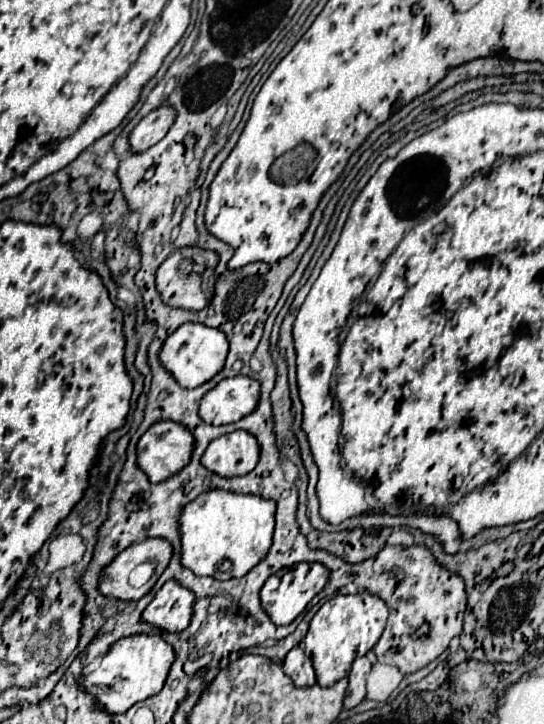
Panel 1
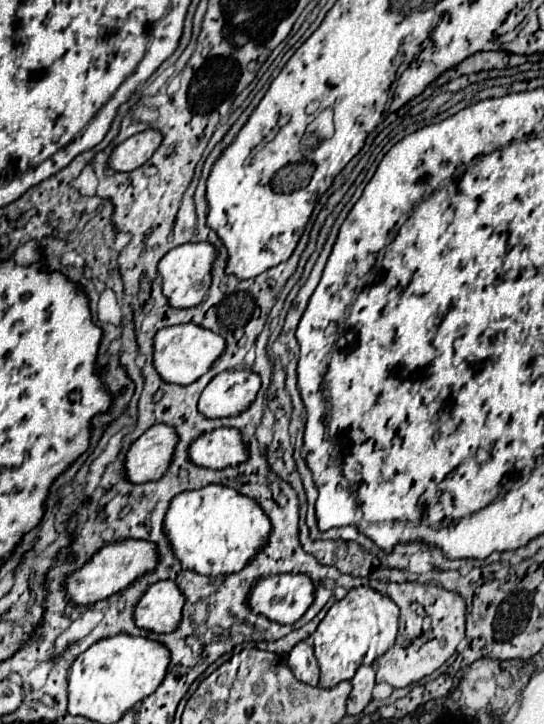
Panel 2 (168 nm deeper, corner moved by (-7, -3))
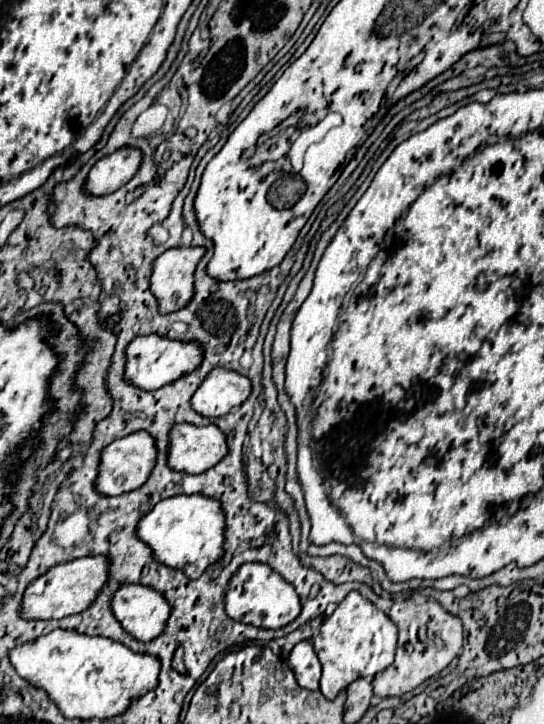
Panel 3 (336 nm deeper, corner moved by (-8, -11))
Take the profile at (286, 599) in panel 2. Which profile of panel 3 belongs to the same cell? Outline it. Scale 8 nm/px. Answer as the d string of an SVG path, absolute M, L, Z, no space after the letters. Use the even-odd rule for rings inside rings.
M245 563L229 581L225 593L225 611L239 623L251 623L263 629L279 629L299 617L301 599L295 587L291 587L291 583L287 583L279 573L271 571L271 567L263 563Z

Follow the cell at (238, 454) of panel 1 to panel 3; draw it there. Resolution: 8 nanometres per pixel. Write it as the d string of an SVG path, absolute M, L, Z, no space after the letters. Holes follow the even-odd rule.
M189 423L175 425L171 431L171 451L169 451L169 467L185 473L203 473L219 459L227 455L227 439L215 425L195 427Z

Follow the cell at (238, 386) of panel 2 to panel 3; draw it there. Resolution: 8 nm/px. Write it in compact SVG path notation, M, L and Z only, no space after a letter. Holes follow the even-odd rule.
M213 369L195 391L191 405L203 417L219 417L243 405L247 395L251 395L249 377L227 369Z

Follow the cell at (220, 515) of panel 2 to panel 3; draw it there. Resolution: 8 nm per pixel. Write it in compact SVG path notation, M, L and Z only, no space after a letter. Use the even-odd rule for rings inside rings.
M175 495L159 501L155 509L139 521L137 535L153 549L157 561L183 571L189 579L199 579L211 563L223 559L225 513L221 503L207 495Z

